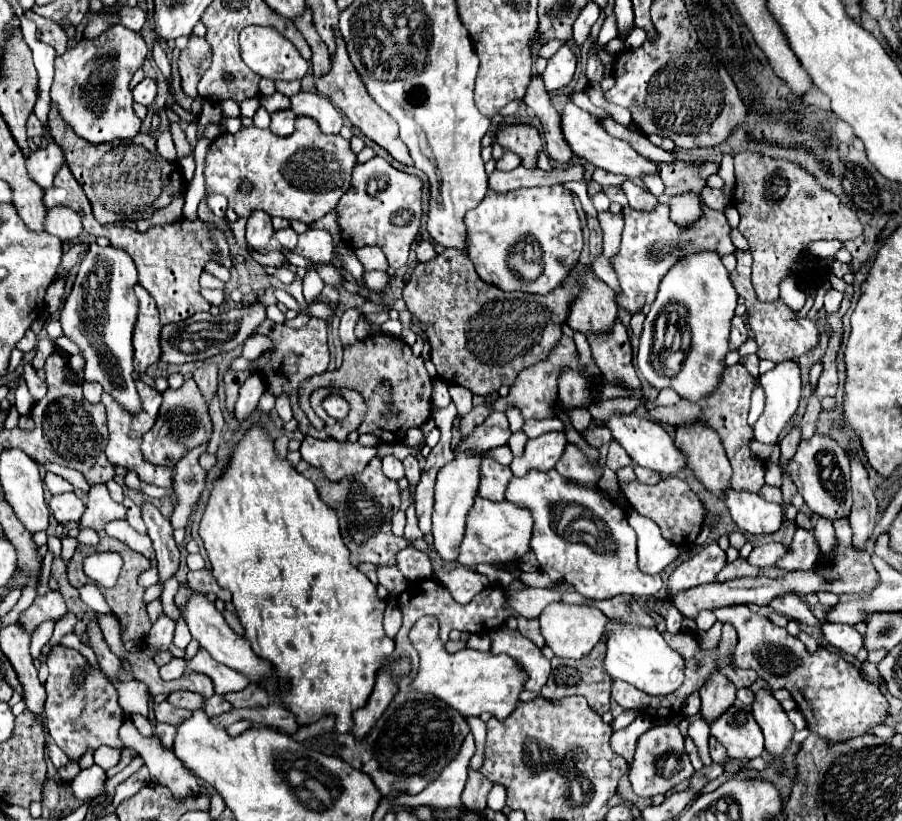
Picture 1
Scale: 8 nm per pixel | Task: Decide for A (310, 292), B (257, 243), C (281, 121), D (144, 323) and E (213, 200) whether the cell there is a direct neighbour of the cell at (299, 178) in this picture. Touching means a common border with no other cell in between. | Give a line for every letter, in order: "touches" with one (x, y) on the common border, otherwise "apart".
A: apart
B: touches (260, 210)
C: touches (284, 136)
D: apart
E: touches (220, 194)

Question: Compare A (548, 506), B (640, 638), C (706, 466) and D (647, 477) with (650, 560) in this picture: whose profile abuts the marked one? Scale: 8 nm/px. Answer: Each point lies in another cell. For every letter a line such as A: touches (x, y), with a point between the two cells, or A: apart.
A: touches (637, 546)
B: apart
C: apart
D: apart

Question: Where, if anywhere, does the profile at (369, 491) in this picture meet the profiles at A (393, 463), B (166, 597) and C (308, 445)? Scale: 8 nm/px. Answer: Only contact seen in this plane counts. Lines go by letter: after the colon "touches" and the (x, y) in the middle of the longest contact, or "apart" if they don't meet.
A: touches (385, 474)
B: apart
C: touches (333, 480)

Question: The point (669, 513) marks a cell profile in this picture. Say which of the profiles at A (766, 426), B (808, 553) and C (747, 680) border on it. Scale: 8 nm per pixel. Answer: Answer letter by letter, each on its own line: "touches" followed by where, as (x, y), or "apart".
A: apart
B: apart
C: apart

